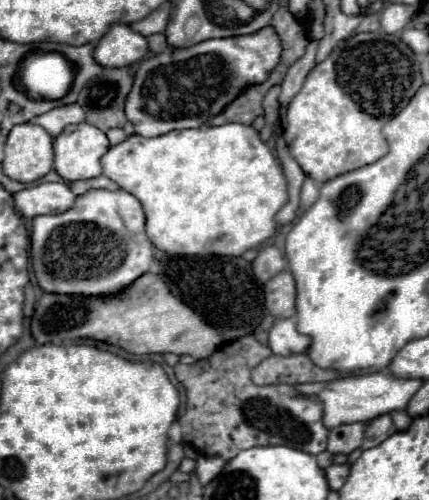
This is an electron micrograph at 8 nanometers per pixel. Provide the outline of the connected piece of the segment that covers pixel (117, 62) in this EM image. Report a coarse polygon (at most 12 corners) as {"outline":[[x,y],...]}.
{"outline":[[112,25],[94,61],[128,67],[148,51],[144,35]]}

